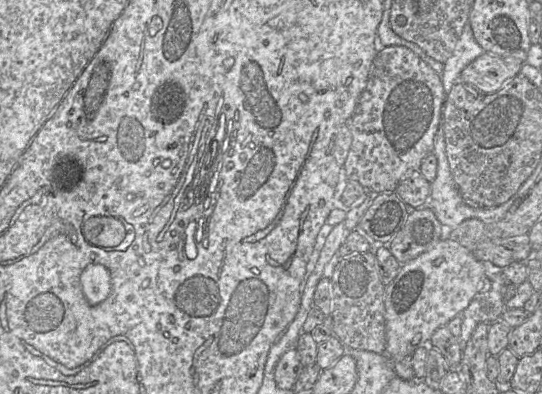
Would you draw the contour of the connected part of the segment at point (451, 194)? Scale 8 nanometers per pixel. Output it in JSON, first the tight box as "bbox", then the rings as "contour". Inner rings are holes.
{"bbox":[427,119,484,229],"contour":[[[442,119],[434,138],[432,154],[437,158],[437,174],[431,182],[427,206],[445,229],[453,229],[464,220],[474,217],[484,207],[469,205],[453,179],[445,151]]]}

